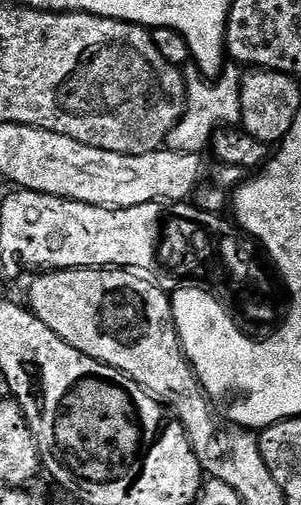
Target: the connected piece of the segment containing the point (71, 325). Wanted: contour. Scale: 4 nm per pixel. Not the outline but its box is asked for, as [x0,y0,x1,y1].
[26,267,212,444]

